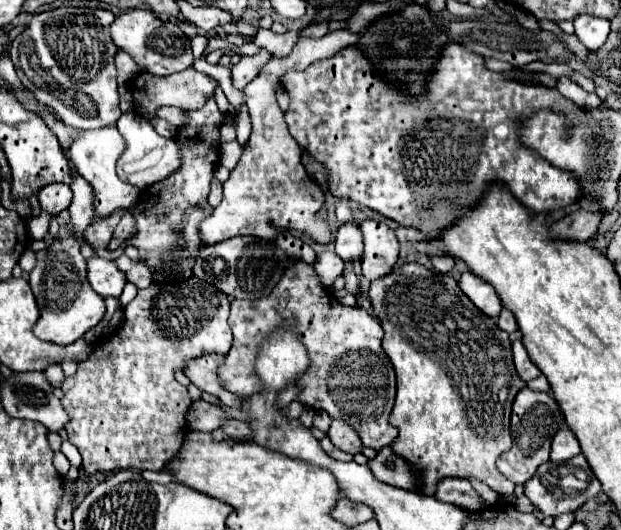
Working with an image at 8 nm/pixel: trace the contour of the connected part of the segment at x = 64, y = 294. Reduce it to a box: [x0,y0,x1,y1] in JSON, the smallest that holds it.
[31,226,105,344]

